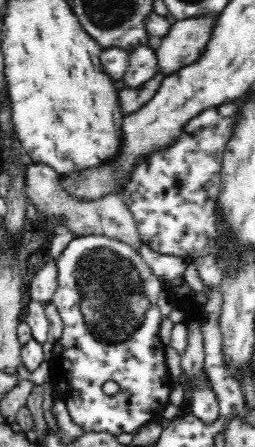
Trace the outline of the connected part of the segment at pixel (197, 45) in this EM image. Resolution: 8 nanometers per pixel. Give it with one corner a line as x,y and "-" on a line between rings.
190,18
171,25
160,46
155,49
160,74
175,74
184,66
198,61
211,37
212,18

